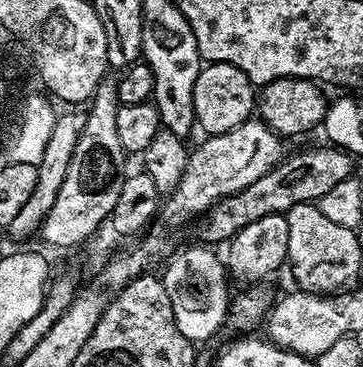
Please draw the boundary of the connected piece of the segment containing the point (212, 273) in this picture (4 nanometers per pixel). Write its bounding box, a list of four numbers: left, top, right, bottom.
[161,245,229,344]

